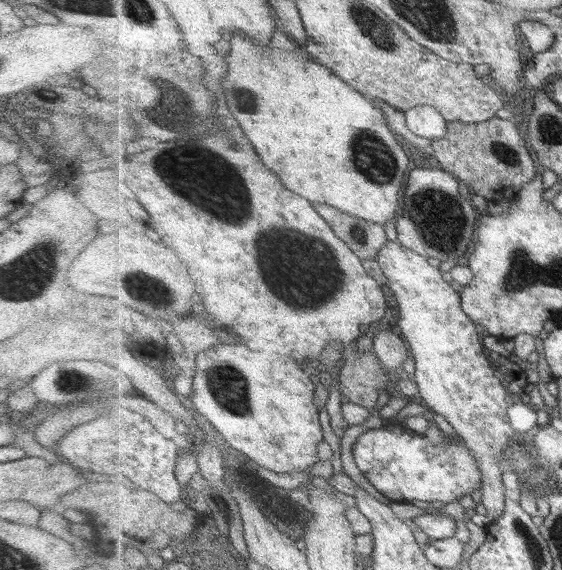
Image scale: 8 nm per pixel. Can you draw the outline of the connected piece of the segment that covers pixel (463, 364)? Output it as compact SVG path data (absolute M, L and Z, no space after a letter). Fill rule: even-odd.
M390 241L376 261L397 300L401 314L398 328L416 360L419 393L429 411L442 415L478 460L483 474L482 502L488 509L487 517L496 522L506 509L506 485L500 460L504 460L505 450L515 444L518 436L508 415L516 399L508 395L502 381L494 375L496 366L482 345L483 332L464 312L461 293L442 277L439 266L432 267L426 257Z

